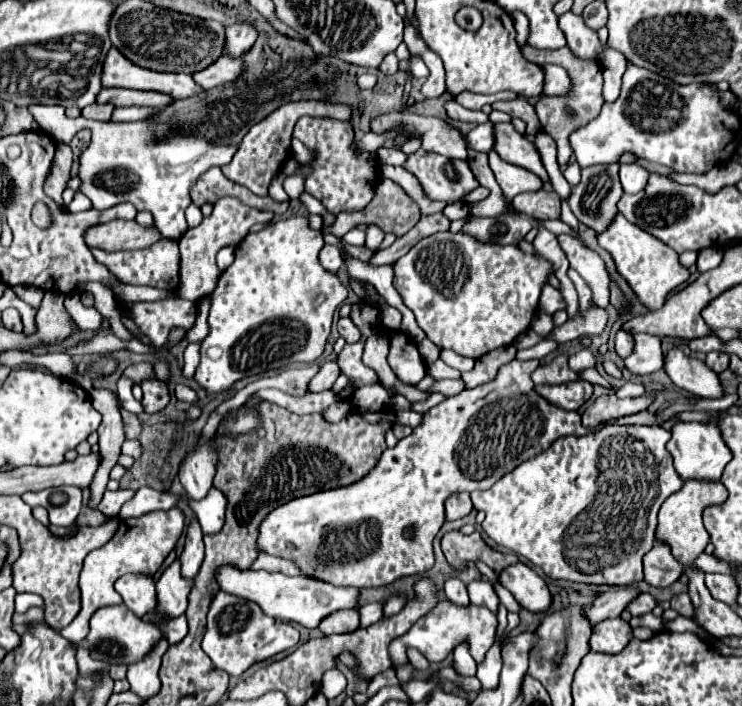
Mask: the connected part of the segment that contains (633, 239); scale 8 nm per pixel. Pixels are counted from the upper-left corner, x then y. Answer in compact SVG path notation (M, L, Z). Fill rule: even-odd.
M620 213L616 215L616 219L608 227L608 231L598 233L598 243L614 257L618 273L630 283L630 287L634 289L638 299L652 311L660 309L666 301L666 295L670 291L674 291L676 287L680 287L682 283L686 283L690 277L690 271L680 265L678 253L672 247L668 247L660 239L652 237L650 233L642 231L640 227L634 227Z

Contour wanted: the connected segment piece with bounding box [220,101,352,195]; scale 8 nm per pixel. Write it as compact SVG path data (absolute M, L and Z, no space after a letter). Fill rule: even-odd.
M298 101L298 103L288 103L282 105L280 109L276 109L274 113L270 113L264 121L260 121L258 125L254 125L242 139L236 155L232 157L232 161L228 165L222 165L222 173L238 183L248 187L252 193L256 195L268 195L268 187L270 181L280 173L284 161L288 161L292 157L292 129L296 125L296 121L304 115L312 115L312 117L330 117L330 119L342 119L348 121L350 117L350 107L346 105L330 105L330 103L322 103L322 101Z

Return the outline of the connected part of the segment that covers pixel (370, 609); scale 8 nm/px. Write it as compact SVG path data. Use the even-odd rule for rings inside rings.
M368 603L368 605L362 605L360 607L360 617L362 617L362 627L368 627L372 623L376 623L378 619L382 619L382 605L384 603Z

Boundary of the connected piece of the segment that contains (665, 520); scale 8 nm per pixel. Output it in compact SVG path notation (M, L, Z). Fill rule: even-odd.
M684 481L684 487L670 495L658 513L658 529L656 529L656 541L668 543L670 553L676 557L678 563L690 567L694 559L706 549L710 537L702 525L702 511L710 505L720 505L726 501L726 487L710 481Z

